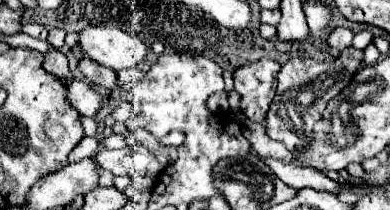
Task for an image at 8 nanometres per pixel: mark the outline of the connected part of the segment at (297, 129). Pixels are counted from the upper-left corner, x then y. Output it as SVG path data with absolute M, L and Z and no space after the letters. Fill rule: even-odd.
M356 48L342 50L334 62L316 62L312 58L290 58L278 72L276 96L272 100L266 118L268 136L284 142L290 152L302 146L304 140L312 134L312 126L318 122L318 118L322 118L322 110L326 108L326 102L350 84L360 62L362 62L362 50ZM304 88L312 88L314 92L314 100L308 102L308 106L302 106L302 98L310 98L310 92L306 92Z

